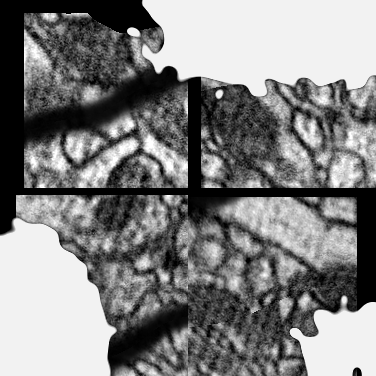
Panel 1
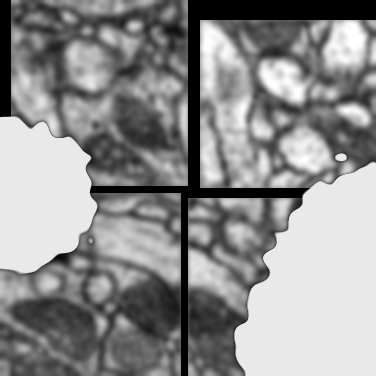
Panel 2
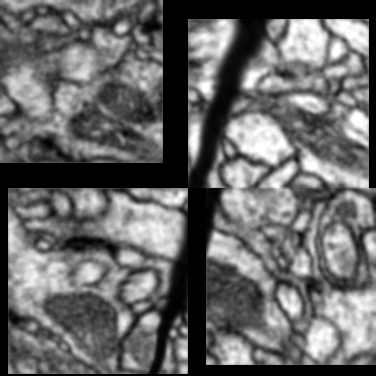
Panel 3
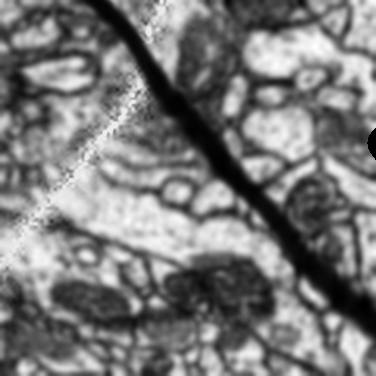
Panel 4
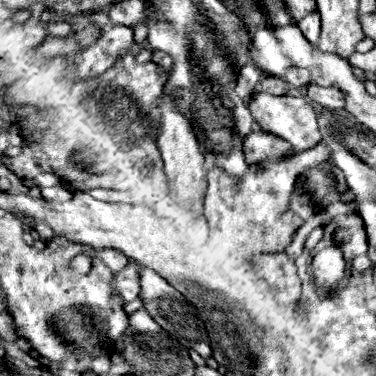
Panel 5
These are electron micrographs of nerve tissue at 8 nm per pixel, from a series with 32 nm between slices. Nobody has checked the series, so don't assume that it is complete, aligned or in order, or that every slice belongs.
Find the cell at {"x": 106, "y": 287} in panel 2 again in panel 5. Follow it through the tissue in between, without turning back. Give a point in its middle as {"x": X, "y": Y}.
{"x": 128, "y": 282}

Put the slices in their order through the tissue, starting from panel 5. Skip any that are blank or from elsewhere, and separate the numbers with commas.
5, 4, 1, 3, 2

